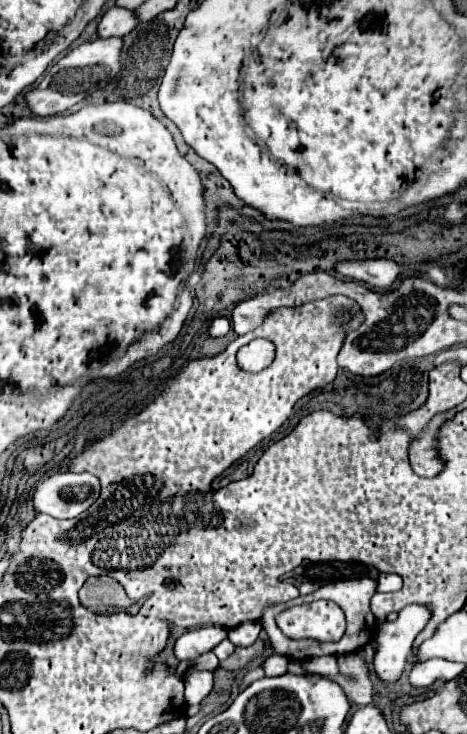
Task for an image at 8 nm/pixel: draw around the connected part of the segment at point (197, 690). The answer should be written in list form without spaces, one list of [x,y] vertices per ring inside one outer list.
[[[193,672],[185,680],[185,700],[187,704],[199,704],[213,688],[213,674],[211,672]]]

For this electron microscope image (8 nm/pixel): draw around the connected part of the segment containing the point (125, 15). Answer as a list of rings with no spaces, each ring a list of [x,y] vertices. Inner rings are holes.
[[[109,8],[103,18],[97,24],[99,38],[111,38],[111,36],[125,36],[137,26],[137,20],[131,10],[125,8]]]

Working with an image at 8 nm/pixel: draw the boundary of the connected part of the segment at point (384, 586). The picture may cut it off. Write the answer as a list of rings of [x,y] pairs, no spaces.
[[[379,574],[377,580],[377,592],[389,592],[389,590],[401,590],[401,576],[397,574]]]

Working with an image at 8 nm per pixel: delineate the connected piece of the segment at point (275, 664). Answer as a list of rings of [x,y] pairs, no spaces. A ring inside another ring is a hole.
[[[271,654],[261,662],[261,668],[265,670],[267,676],[279,676],[287,672],[287,658],[279,654]]]

